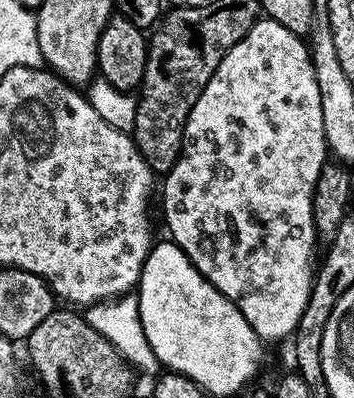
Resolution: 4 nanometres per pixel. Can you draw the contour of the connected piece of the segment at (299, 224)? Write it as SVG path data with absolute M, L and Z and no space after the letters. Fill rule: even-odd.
M268 18L258 19L242 40L235 42L231 50L219 62L215 74L211 74L211 82L199 94L195 106L191 106L191 114L185 123L185 137L177 164L170 172L164 173L165 185L160 185L161 208L165 211L165 224L169 227L168 239L187 254L189 261L199 270L203 278L211 281L236 308L247 318L249 325L260 336L262 341L281 340L292 337L299 326L299 318L303 318L303 310L307 310L307 302L313 289L314 269L309 269L313 260L313 247L318 247L317 231L313 221L313 191L319 178L319 170L327 163L327 145L325 127L323 126L323 106L319 94L319 82L315 82L313 59L309 57L306 41L296 36L287 26Z

